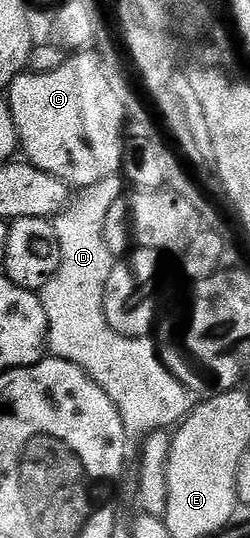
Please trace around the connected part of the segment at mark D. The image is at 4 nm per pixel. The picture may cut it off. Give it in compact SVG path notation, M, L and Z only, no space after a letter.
M121 176L100 179L100 183L92 183L86 189L77 190L70 204L53 218L56 239L60 239L60 267L52 279L40 290L44 303L44 315L48 315L48 349L51 354L76 367L83 369L92 380L116 403L116 411L120 411L120 419L124 419L127 438L145 438L147 433L155 433L158 429L167 431L185 421L196 404L196 394L176 375L172 375L169 367L162 362L160 349L153 340L145 337L122 337L111 327L104 311L104 291L108 279L116 264L116 254L108 251L108 243L104 243L104 223L108 219L108 211L112 211L112 203L123 200Z

